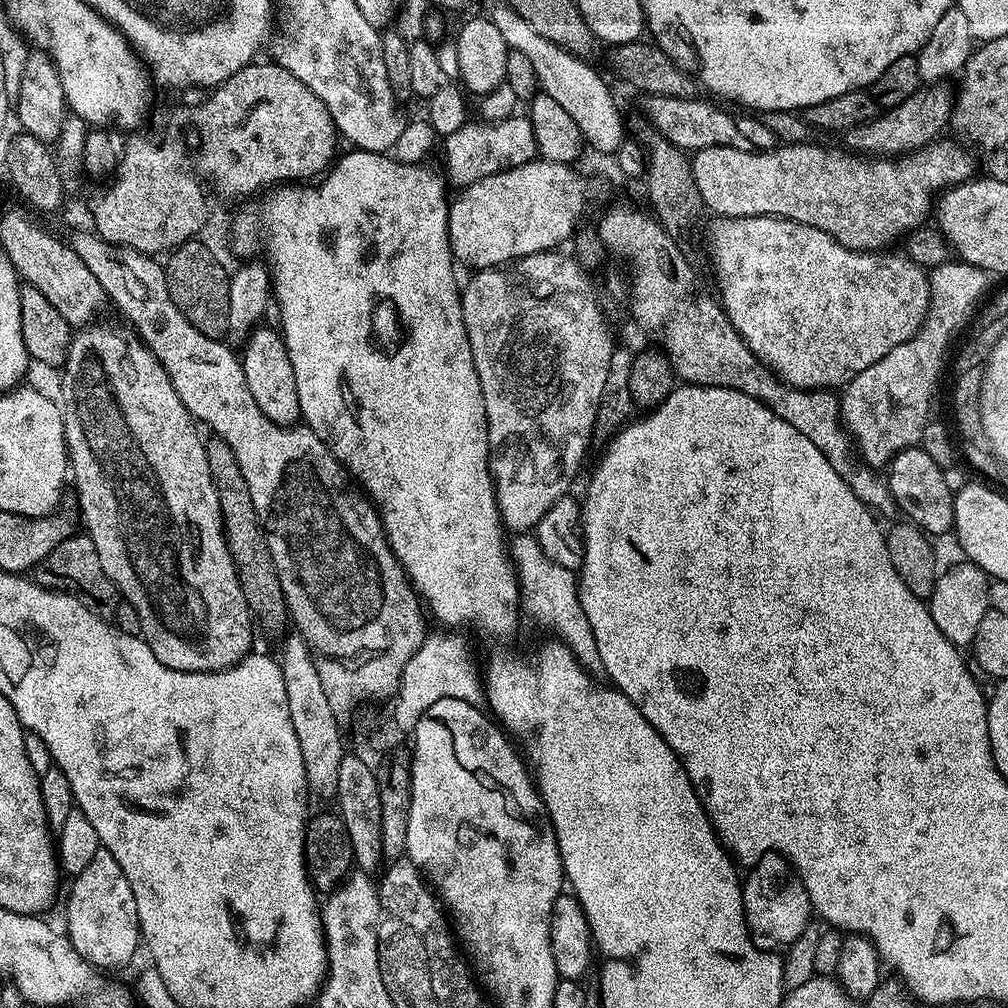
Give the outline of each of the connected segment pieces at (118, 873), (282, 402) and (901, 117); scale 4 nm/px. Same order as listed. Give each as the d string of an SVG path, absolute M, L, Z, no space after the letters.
M100 847L90 864L74 876L68 892L68 928L66 935L72 948L93 968L120 968L132 960L142 937L138 922L138 906L126 882L126 874L111 854Z
M258 326L245 339L244 350L240 352L246 386L253 395L258 408L276 425L291 427L300 419L297 383L294 382L293 364L289 360L283 337L273 328Z
M932 82L927 86L921 87L919 92L915 92L906 102L898 106L881 111L870 122L859 124L853 128L847 129L843 133L843 147L849 152L863 154L869 158L895 158L905 155L909 152L919 152L928 147L941 135L943 128L947 129L952 117L952 106L954 103L953 89L948 89L949 85L944 82Z

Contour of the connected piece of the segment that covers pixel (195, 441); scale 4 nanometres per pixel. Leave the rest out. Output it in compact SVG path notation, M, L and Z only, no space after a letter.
M89 325L73 335L60 372L62 382L60 396L58 395L58 407L63 418L64 445L68 448L70 480L71 483L72 480L76 483L76 500L80 503L80 516L88 527L85 528L86 534L94 542L94 550L98 550L98 562L102 562L106 578L110 578L117 593L137 610L138 618L141 620L140 636L150 646L154 658L179 672L224 672L227 668L233 668L253 651L254 617L246 606L246 598L242 594L242 586L236 577L236 567L230 558L230 550L224 537L220 503L214 490L214 482L210 478L204 440L196 433L197 425L185 409L184 403L178 398L165 368L143 341L136 338L128 340L112 327L98 325Z

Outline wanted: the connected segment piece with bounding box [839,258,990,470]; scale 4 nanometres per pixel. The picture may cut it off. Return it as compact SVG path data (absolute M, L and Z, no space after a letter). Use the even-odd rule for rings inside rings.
M956 258L931 269L928 285L932 300L928 304L928 316L920 331L906 342L894 346L890 354L878 358L874 366L866 366L862 374L843 385L839 397L840 419L854 441L859 459L868 467L883 469L897 453L919 445L923 428L930 423L928 411L932 408L932 395L940 380L944 351L956 328L962 327L964 319L968 315L971 317L974 310L981 307L988 280L989 273Z

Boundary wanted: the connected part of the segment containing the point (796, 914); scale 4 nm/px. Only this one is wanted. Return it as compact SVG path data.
M767 852L749 872L751 874L749 878L747 876L742 886L744 890L745 920L748 923L749 931L760 935L761 938L764 938L764 942L768 942L775 949L782 947L782 944L794 943L807 930L808 916L813 915L812 904L808 900L803 882L800 881L788 860L775 852Z

